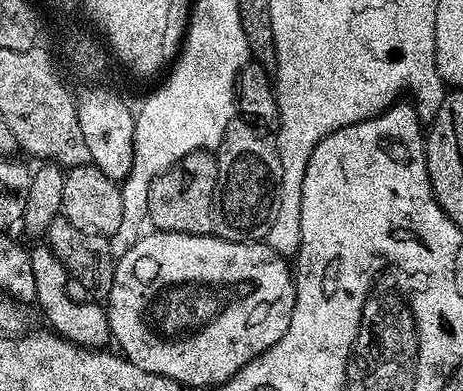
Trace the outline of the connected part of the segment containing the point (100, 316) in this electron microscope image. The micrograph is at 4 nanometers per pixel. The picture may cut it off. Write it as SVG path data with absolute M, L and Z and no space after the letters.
M41 244L30 249L30 262L32 263L32 275L36 275L34 301L42 308L43 315L50 320L49 328L57 336L69 341L71 345L91 351L105 350L112 341L105 308L90 299L77 301L76 298L70 297L70 289L72 290L70 274L62 266L60 259L56 259L49 244Z

